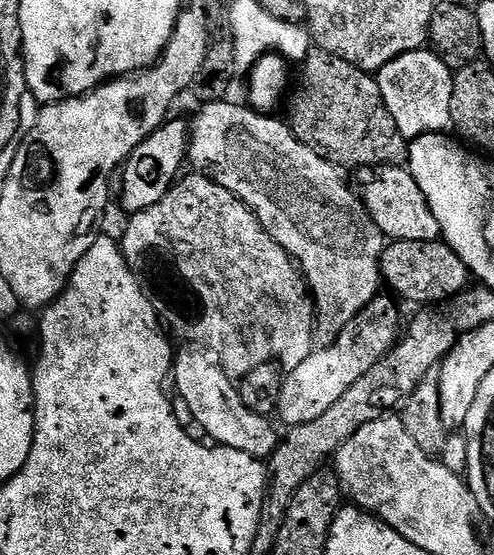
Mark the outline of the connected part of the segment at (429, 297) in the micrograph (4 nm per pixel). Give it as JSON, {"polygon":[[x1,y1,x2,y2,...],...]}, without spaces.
{"polygon":[[441,239,389,241,385,246,385,254,381,257,381,276,384,284,390,285,394,289,392,292,402,302,414,301,417,305,436,306,447,302,471,285,471,274,463,259]]}

